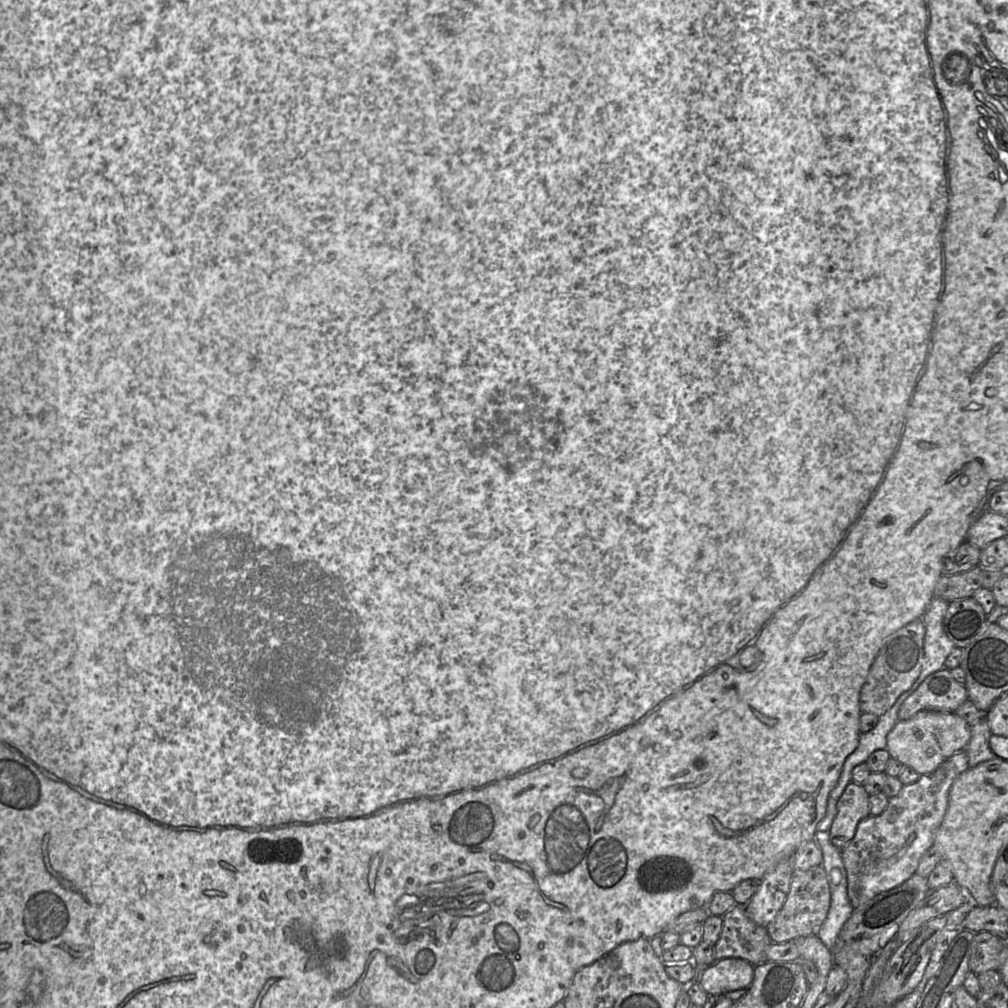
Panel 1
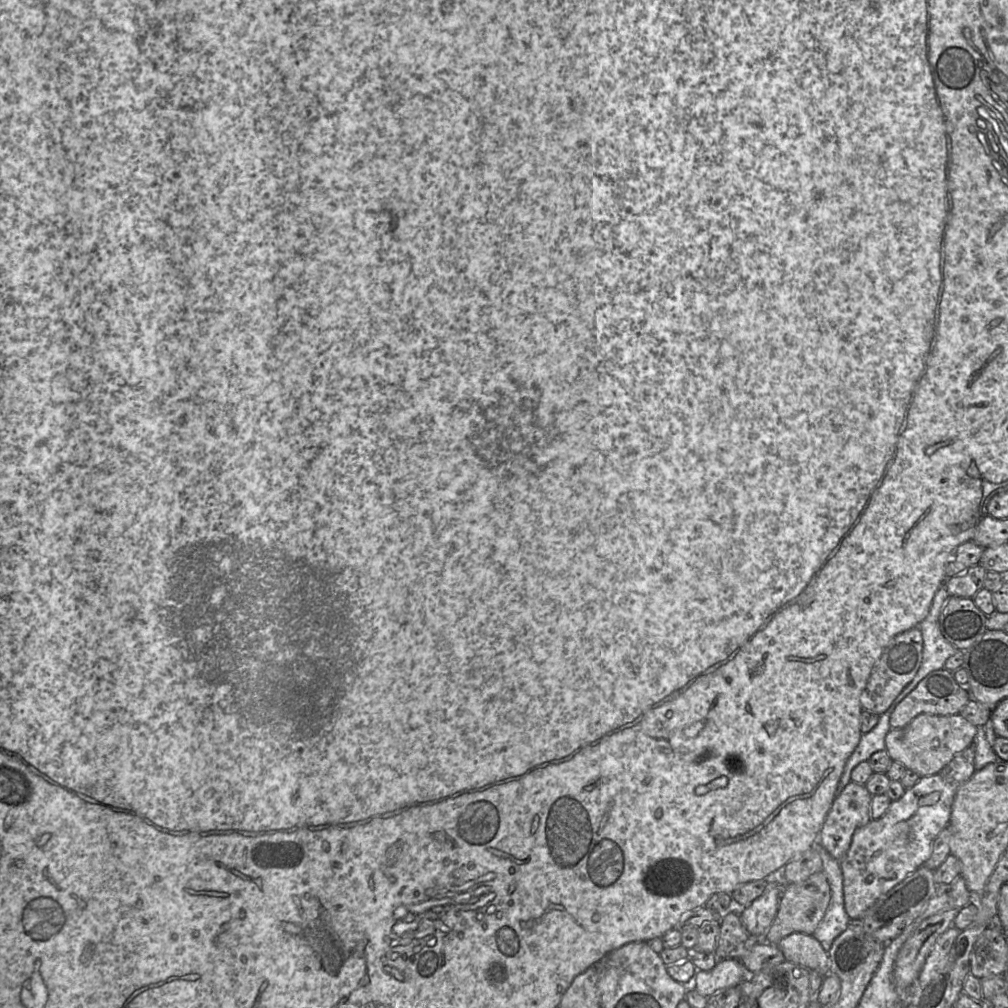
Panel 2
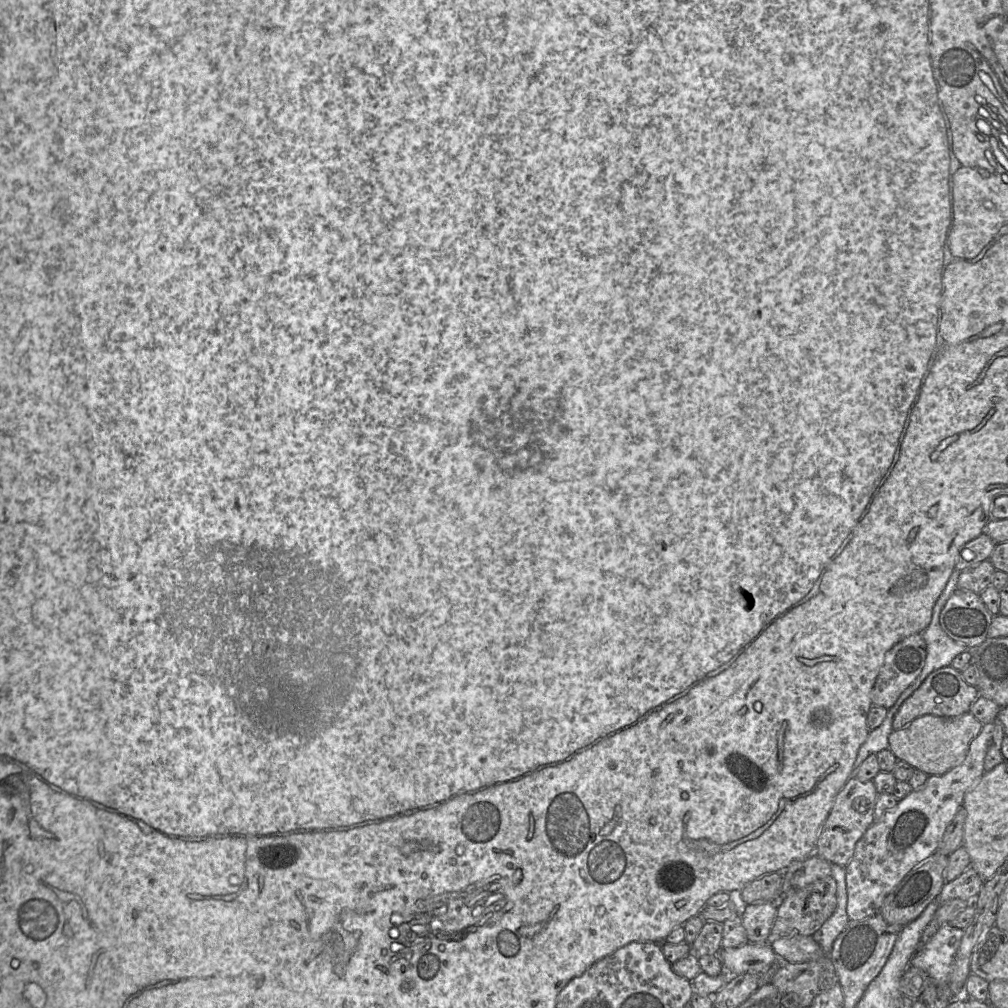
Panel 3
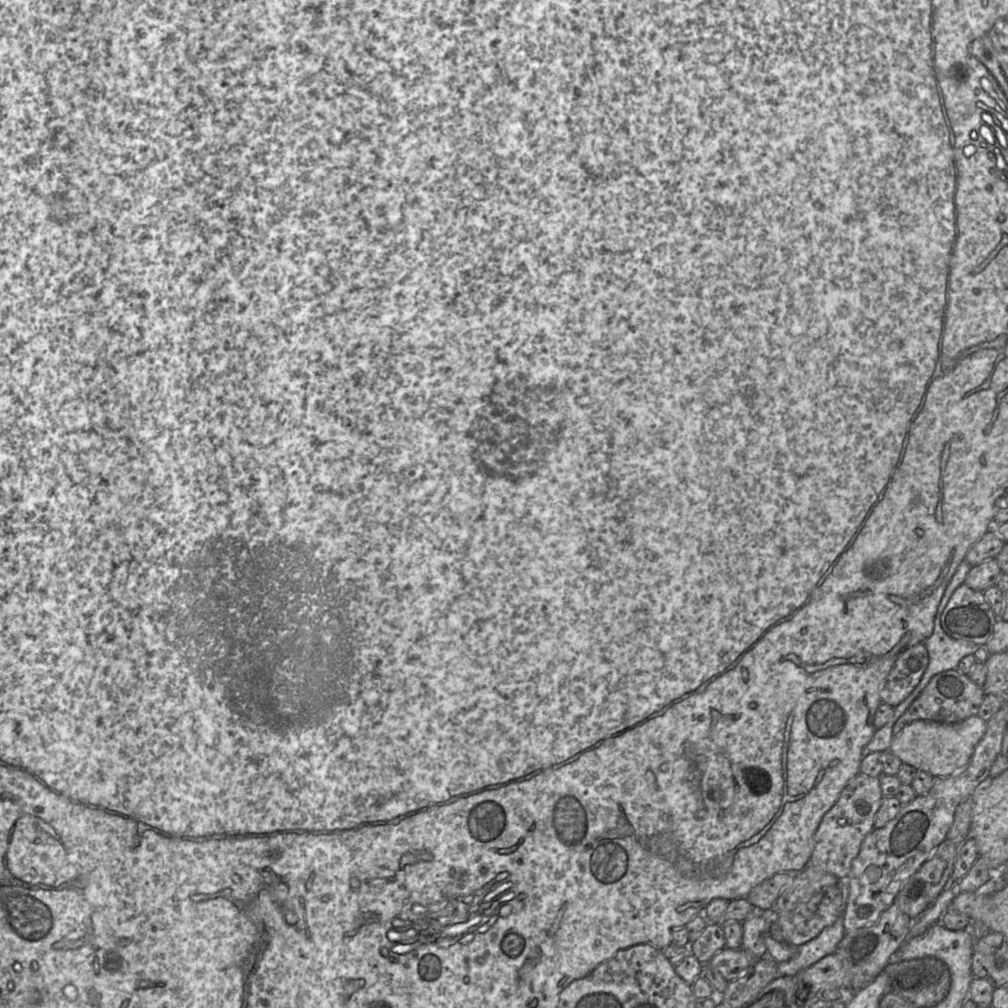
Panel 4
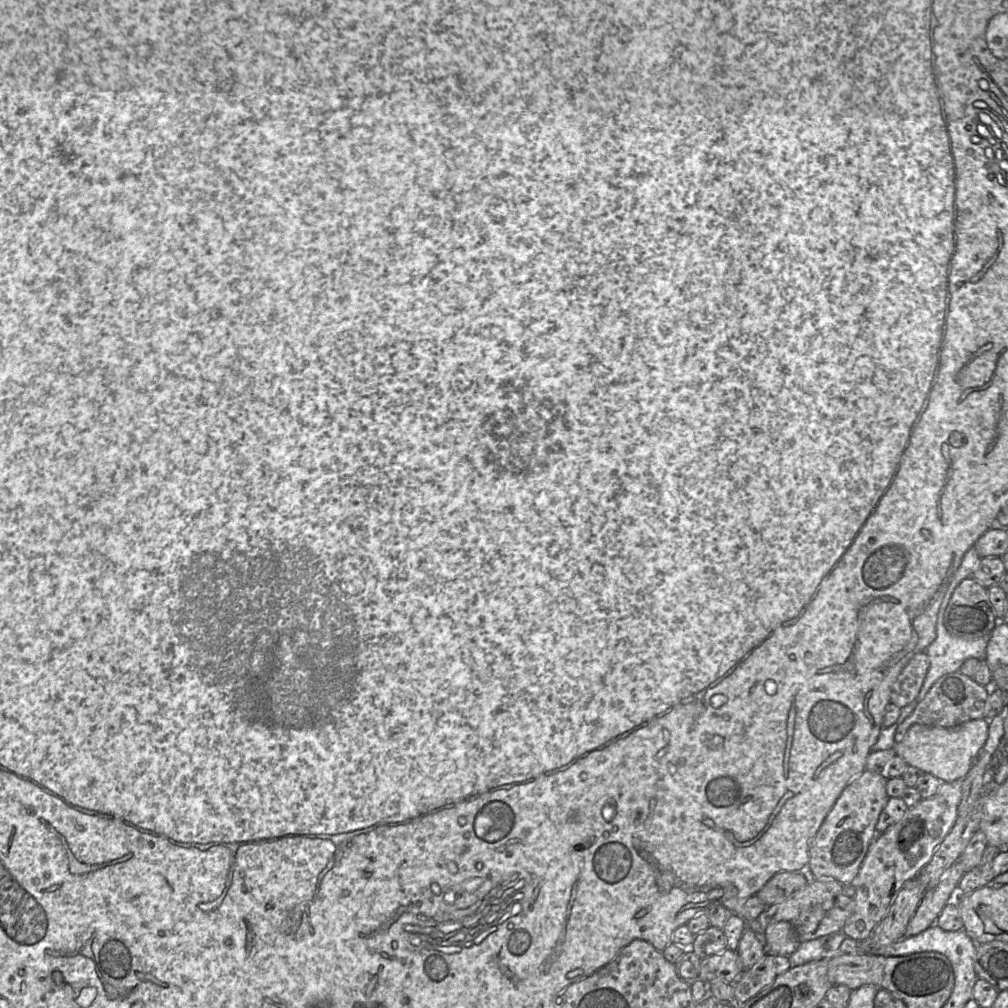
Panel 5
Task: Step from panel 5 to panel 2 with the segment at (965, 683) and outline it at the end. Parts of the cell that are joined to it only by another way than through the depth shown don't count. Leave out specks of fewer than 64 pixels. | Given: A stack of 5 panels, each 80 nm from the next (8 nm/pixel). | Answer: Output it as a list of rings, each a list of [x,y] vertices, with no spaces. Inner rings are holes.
[[[945,668],[930,672],[895,708],[890,717],[892,729],[905,727],[920,714],[959,714],[971,696]]]

